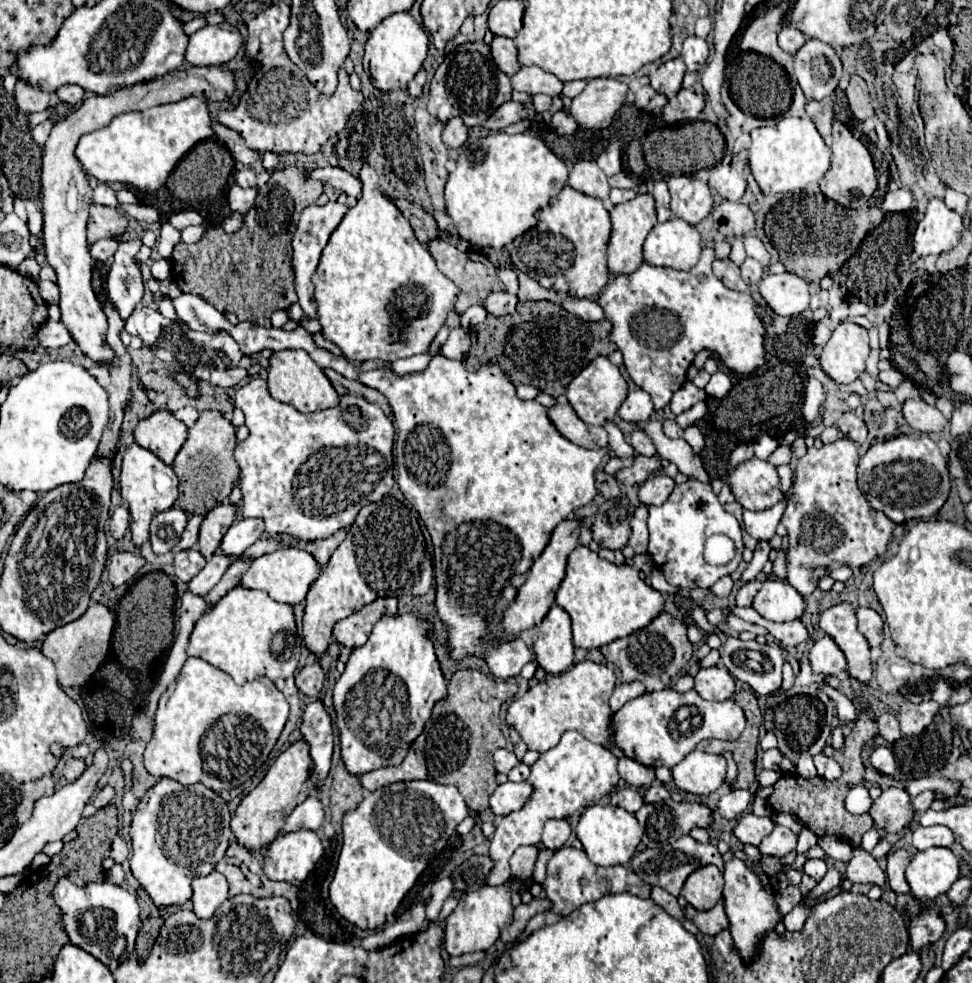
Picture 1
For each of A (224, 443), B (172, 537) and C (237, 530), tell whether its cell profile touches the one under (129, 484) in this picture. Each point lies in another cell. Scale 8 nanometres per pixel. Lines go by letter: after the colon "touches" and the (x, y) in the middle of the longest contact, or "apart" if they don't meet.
A: touches (177, 485)
B: touches (155, 515)
C: apart

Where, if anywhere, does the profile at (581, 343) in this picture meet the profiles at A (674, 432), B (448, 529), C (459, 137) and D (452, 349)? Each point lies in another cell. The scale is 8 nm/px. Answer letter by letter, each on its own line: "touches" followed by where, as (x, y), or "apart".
A: apart
B: touches (489, 361)
C: apart
D: touches (469, 345)

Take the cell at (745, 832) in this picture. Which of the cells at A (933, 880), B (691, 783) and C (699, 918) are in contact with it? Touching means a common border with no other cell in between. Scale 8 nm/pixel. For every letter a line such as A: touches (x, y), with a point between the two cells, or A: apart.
A: apart
B: apart
C: apart

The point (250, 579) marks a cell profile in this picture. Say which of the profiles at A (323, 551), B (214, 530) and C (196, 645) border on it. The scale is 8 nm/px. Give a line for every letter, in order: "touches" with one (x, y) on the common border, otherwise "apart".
A: touches (311, 556)
B: apart
C: touches (267, 594)

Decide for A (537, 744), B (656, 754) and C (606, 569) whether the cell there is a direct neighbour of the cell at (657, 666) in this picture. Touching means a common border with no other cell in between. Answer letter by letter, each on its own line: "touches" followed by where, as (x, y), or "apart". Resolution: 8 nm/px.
A: touches (615, 670)
B: touches (658, 690)
C: touches (631, 633)

